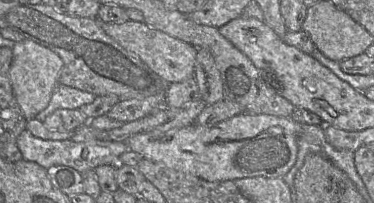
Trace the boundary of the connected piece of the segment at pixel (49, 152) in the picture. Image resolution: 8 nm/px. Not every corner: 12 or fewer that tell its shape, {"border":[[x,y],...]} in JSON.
{"border":[[27,130],[16,143],[24,160],[80,173],[116,165],[125,142],[44,140]]}

